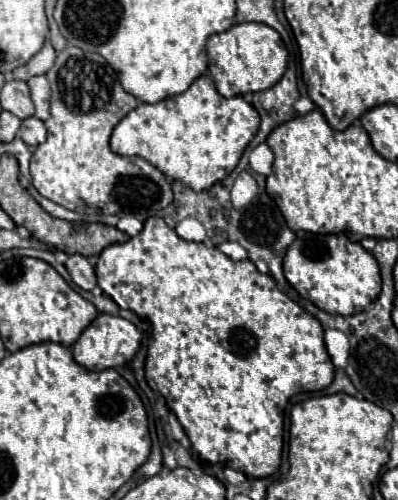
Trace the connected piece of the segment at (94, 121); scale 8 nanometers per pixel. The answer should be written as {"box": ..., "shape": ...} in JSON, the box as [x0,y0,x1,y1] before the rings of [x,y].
{"box":[30,46,172,218],"shape":[[[66,46],[46,72],[52,88],[48,140],[30,160],[34,188],[48,200],[80,214],[134,214],[148,218],[172,202],[166,176],[144,158],[126,158],[110,150],[114,126],[138,106],[118,80],[118,74],[96,52]]]}

